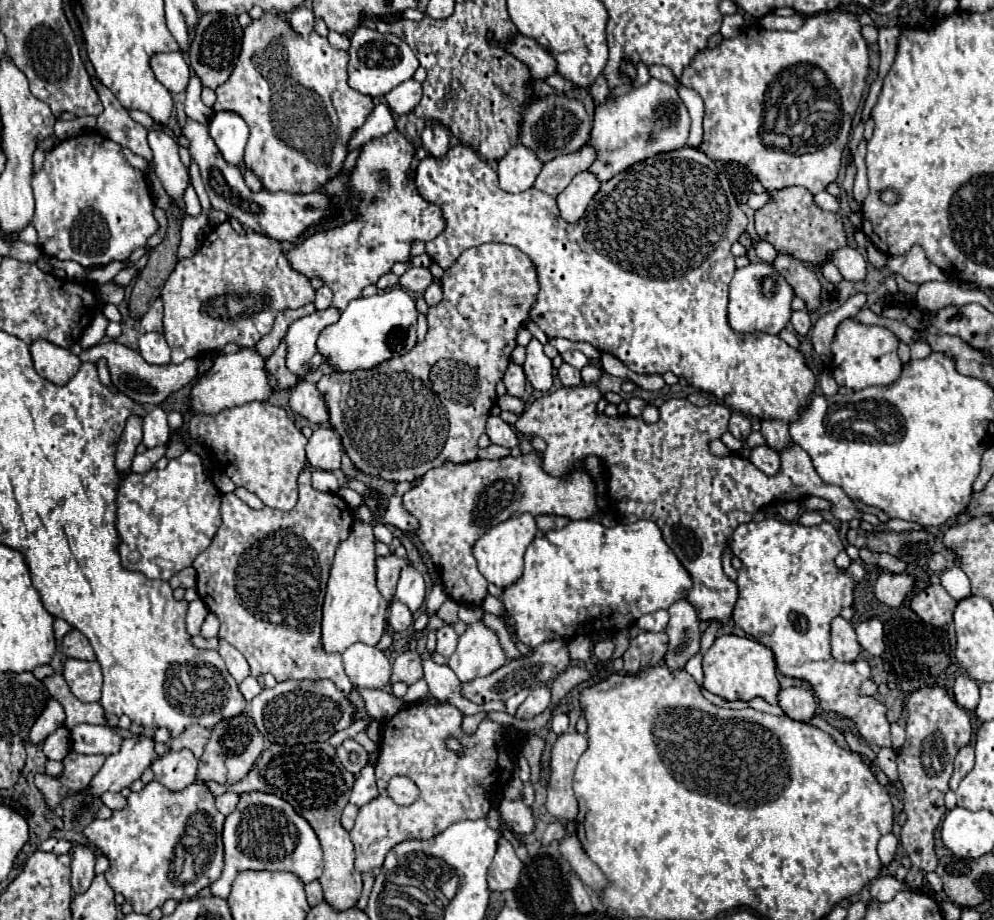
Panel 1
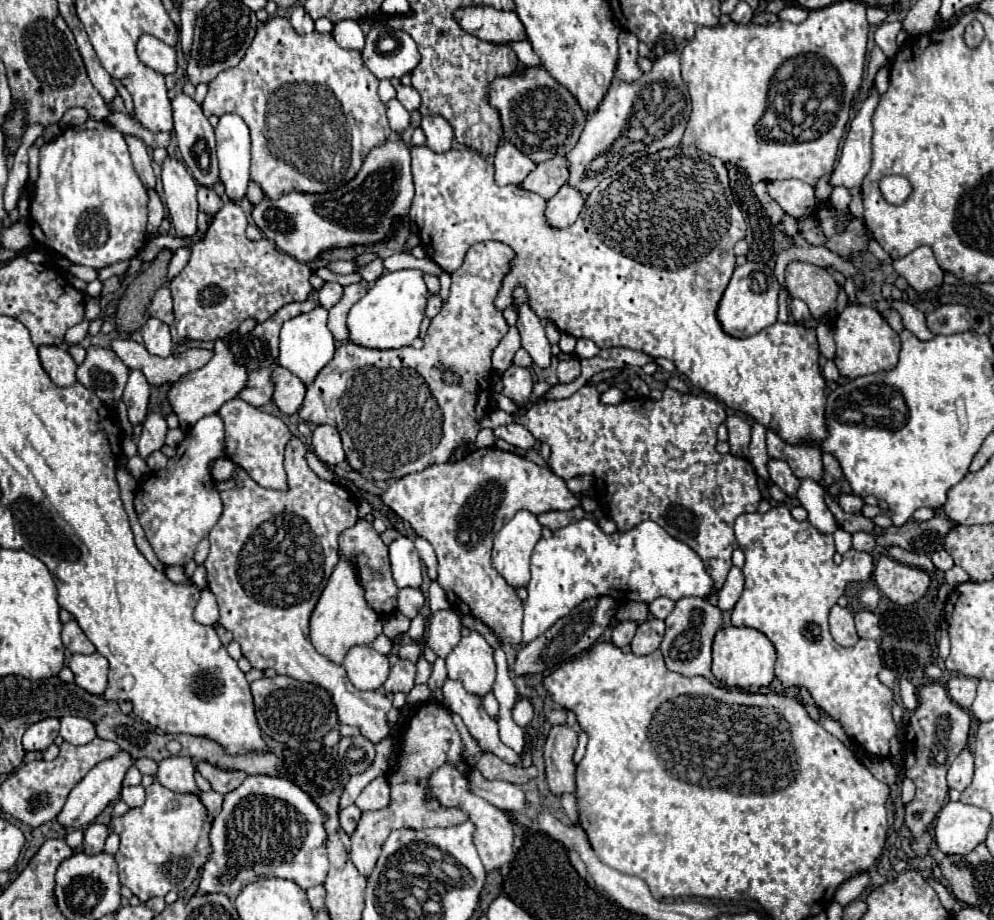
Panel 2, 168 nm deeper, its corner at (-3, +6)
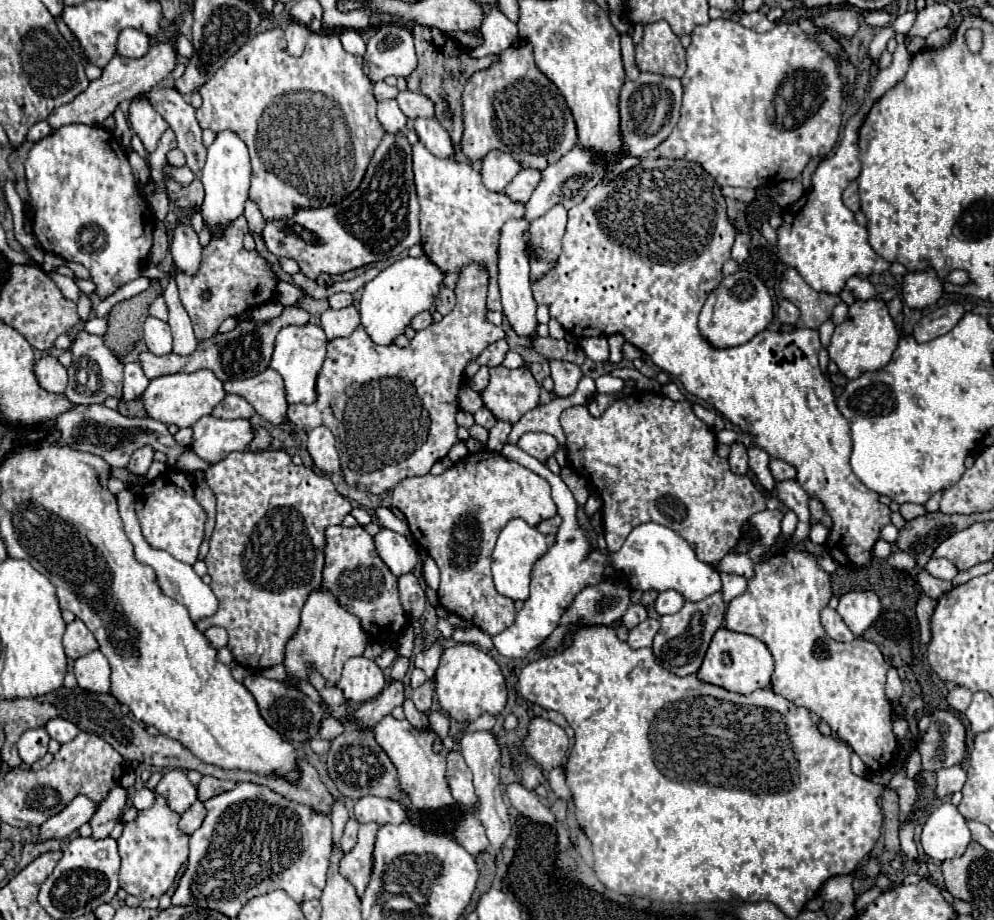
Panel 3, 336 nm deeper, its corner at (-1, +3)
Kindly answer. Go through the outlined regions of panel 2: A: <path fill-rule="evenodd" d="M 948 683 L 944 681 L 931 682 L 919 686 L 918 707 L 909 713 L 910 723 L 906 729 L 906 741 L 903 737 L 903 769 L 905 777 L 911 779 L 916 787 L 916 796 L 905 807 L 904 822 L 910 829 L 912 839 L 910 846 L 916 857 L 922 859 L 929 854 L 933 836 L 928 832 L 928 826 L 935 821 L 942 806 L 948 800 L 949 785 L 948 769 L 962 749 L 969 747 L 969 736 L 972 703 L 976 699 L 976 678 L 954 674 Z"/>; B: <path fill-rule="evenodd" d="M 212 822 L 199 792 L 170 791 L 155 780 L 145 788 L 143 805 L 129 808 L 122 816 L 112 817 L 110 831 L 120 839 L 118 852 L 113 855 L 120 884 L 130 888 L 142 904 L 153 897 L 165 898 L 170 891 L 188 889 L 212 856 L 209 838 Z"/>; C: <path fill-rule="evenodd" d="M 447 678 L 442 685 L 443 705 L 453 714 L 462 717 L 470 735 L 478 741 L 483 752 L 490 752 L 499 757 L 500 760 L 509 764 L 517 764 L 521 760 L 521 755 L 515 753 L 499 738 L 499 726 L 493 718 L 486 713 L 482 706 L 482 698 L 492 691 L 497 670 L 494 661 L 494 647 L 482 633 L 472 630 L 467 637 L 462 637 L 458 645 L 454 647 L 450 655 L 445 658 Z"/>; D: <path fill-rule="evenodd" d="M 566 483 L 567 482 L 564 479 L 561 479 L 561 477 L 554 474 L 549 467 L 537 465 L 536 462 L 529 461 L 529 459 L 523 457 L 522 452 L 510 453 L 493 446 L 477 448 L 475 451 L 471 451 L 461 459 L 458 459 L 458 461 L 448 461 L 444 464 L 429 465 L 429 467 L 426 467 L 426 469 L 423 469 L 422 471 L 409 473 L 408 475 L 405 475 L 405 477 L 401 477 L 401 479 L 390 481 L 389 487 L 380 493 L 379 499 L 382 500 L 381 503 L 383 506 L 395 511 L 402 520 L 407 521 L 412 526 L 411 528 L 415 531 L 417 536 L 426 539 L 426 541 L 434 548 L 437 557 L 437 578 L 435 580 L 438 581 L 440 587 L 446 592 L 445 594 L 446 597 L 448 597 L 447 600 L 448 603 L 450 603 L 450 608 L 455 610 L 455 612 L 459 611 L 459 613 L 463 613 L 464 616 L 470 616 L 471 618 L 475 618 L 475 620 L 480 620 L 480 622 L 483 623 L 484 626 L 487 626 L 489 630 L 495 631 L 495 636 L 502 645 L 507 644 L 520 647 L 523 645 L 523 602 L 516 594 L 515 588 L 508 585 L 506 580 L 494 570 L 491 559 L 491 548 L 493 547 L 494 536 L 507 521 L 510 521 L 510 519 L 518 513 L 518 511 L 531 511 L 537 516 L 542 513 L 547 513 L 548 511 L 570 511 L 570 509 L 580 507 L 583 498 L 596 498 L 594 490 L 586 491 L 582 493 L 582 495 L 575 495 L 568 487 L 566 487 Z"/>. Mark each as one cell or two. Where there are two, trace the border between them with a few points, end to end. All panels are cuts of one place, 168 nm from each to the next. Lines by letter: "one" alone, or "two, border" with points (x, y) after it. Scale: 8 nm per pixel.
A: two, border (944, 683), (947, 694), (969, 711)
B: one
C: two, border (447, 678), (458, 679), (467, 690), (482, 697)
D: one

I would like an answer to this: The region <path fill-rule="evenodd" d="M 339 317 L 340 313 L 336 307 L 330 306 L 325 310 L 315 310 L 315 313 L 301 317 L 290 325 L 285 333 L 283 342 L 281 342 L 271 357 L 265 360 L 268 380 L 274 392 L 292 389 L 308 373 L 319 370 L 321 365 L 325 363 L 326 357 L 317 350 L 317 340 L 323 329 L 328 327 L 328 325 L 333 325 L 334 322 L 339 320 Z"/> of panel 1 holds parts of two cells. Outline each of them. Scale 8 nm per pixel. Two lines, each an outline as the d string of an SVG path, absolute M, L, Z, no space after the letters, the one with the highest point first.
M330 306L297 319L287 329L283 340L287 344L286 366L300 380L325 363L326 357L317 350L317 340L323 329L333 325L339 317L336 307Z
M281 342L276 351L265 360L265 369L268 373L273 391L292 389L299 382L299 378L291 373L286 366L287 344Z

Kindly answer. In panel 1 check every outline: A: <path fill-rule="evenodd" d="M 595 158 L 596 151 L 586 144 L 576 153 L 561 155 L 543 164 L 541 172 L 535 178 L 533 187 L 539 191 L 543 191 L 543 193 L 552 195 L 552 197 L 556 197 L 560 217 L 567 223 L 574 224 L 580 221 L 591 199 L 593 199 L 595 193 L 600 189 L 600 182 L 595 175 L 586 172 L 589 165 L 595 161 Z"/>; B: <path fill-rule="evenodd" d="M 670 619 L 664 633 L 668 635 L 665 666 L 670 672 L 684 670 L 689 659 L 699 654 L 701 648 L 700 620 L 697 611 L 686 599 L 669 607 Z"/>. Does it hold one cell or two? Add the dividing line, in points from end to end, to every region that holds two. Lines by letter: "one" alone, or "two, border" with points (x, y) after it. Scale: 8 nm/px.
A: two, border (585, 171), (579, 172), (556, 198)
B: one

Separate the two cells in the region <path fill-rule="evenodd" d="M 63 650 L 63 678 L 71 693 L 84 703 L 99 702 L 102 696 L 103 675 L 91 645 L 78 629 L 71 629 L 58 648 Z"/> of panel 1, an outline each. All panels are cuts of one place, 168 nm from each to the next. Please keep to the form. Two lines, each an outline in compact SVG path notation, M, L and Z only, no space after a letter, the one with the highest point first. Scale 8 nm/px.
M71 629L67 635L63 637L58 648L60 653L63 650L63 657L81 659L82 661L94 661L96 660L95 653L91 648L91 645L78 629Z
M65 658L63 678L71 693L84 703L99 702L102 696L103 675L97 660Z

